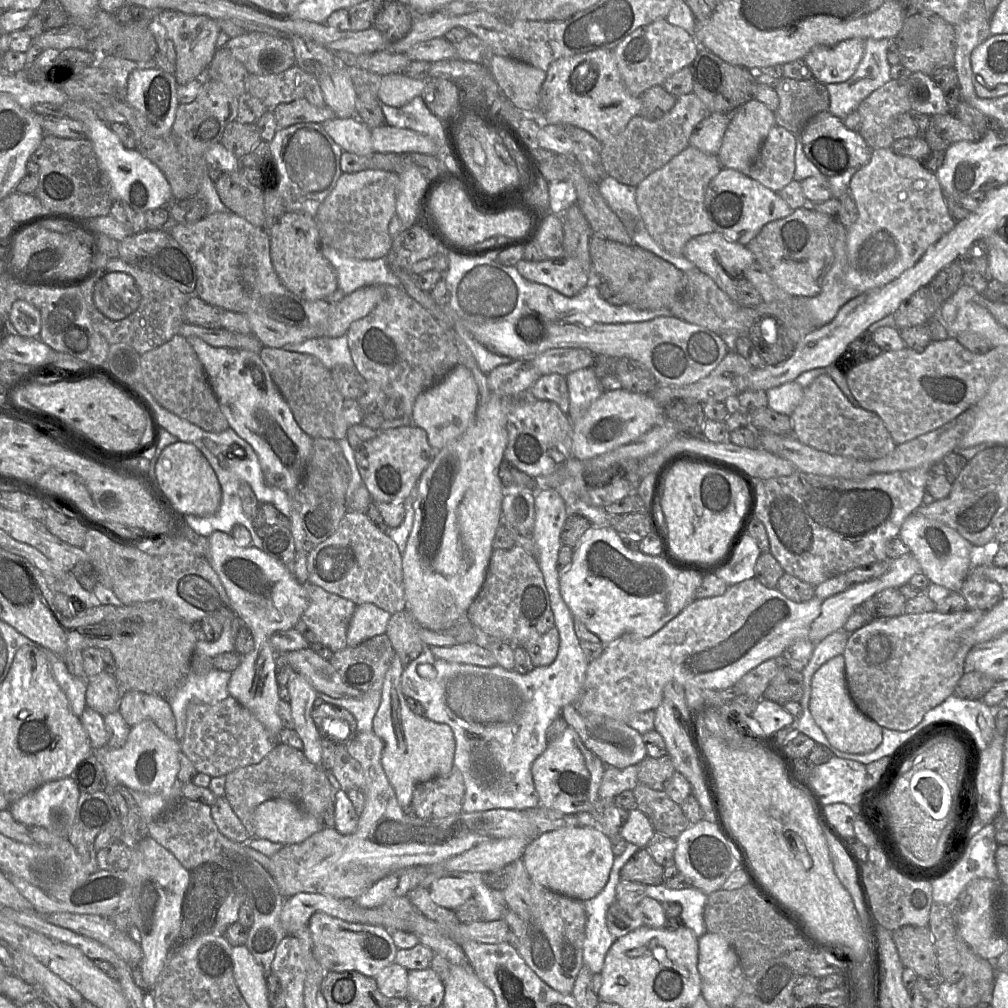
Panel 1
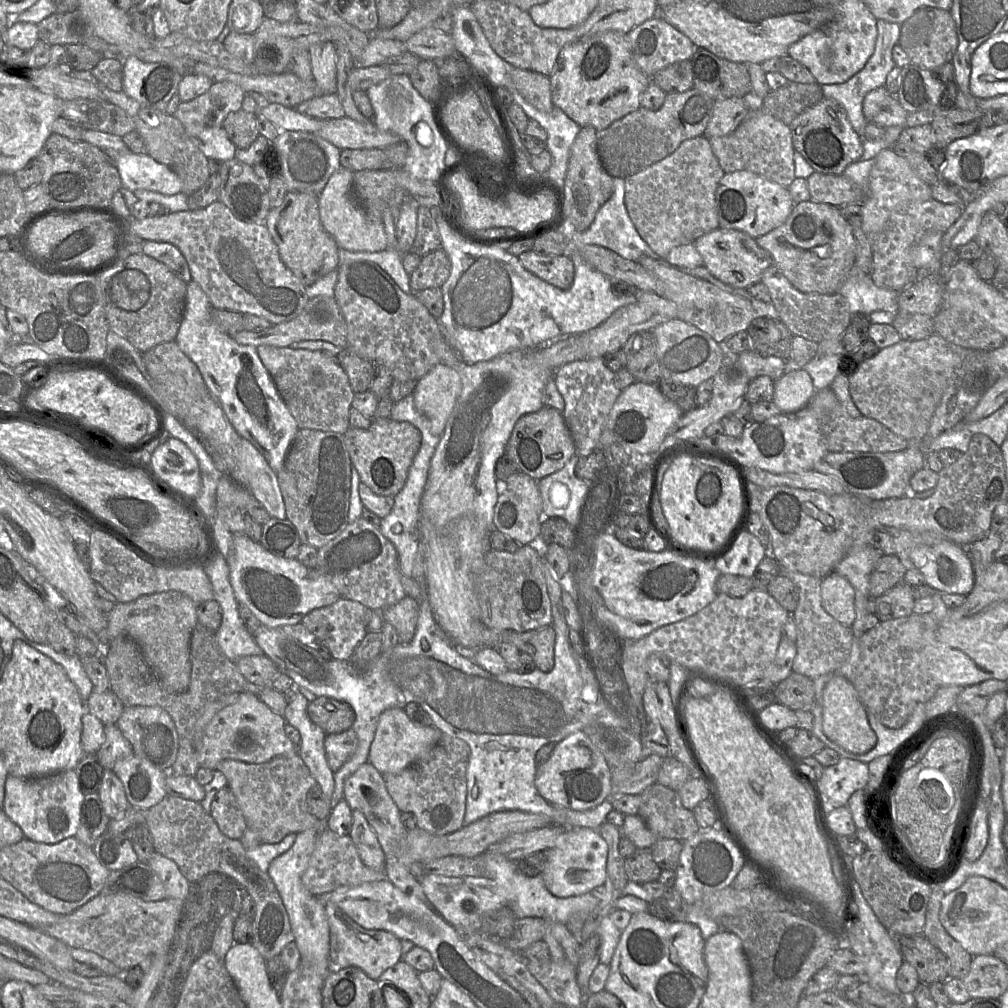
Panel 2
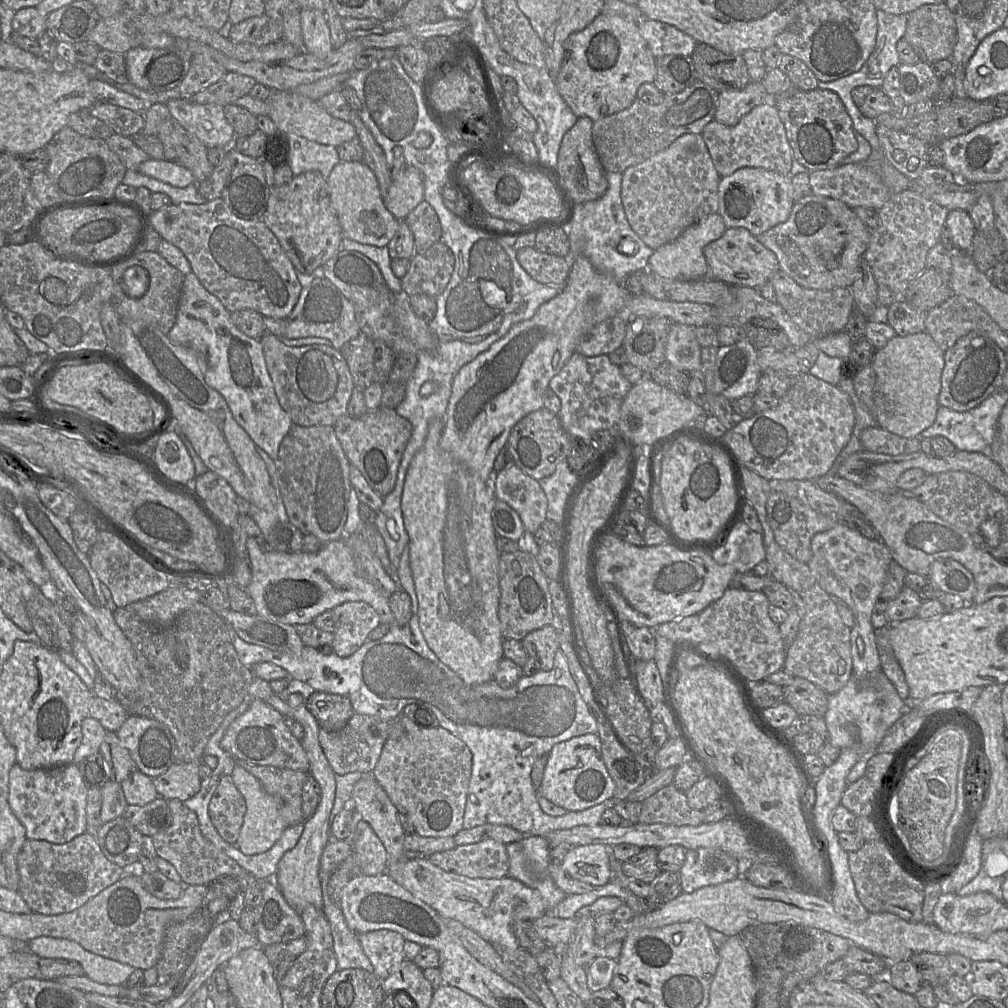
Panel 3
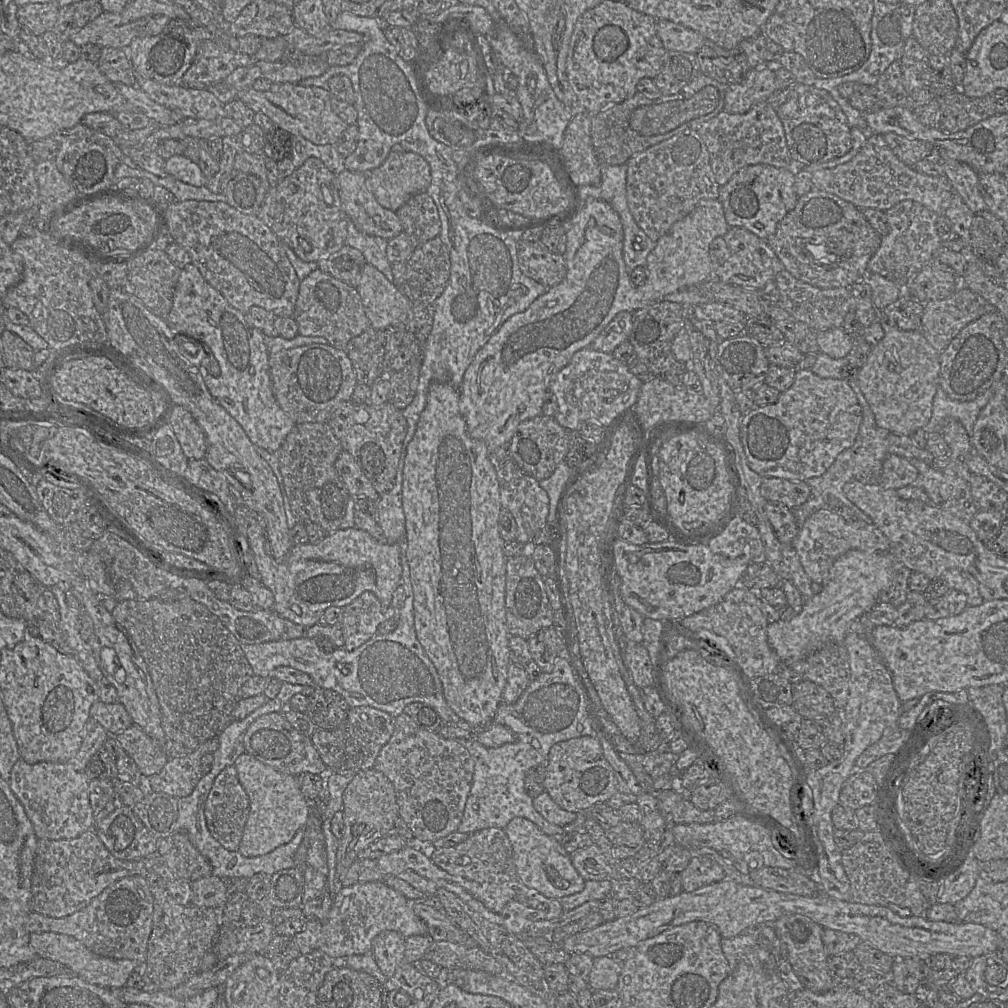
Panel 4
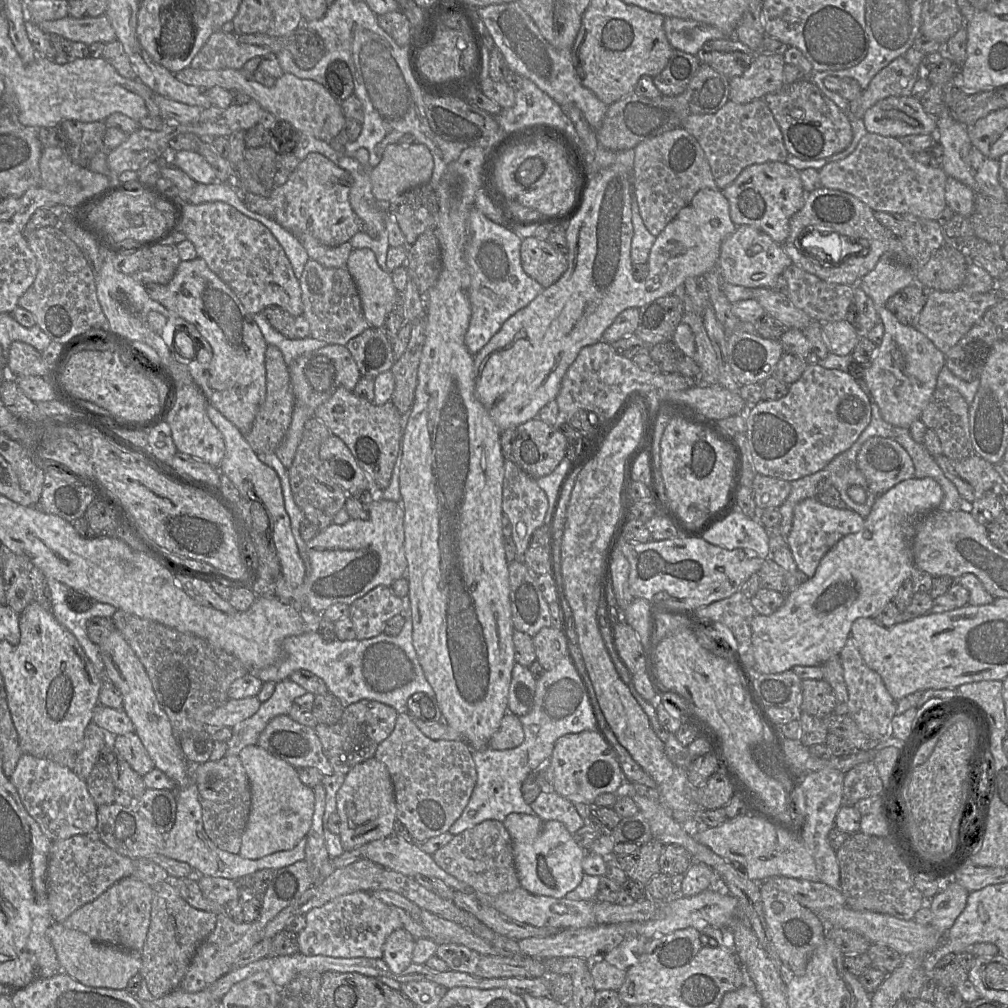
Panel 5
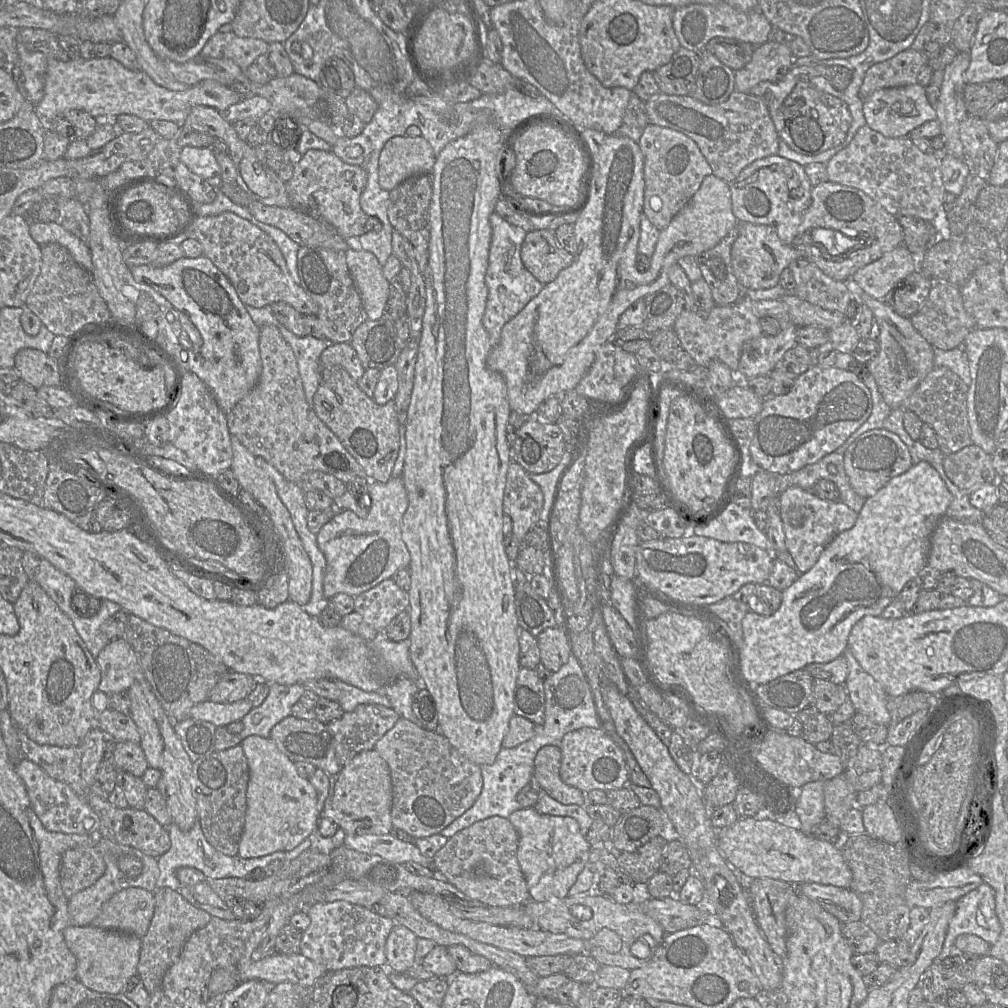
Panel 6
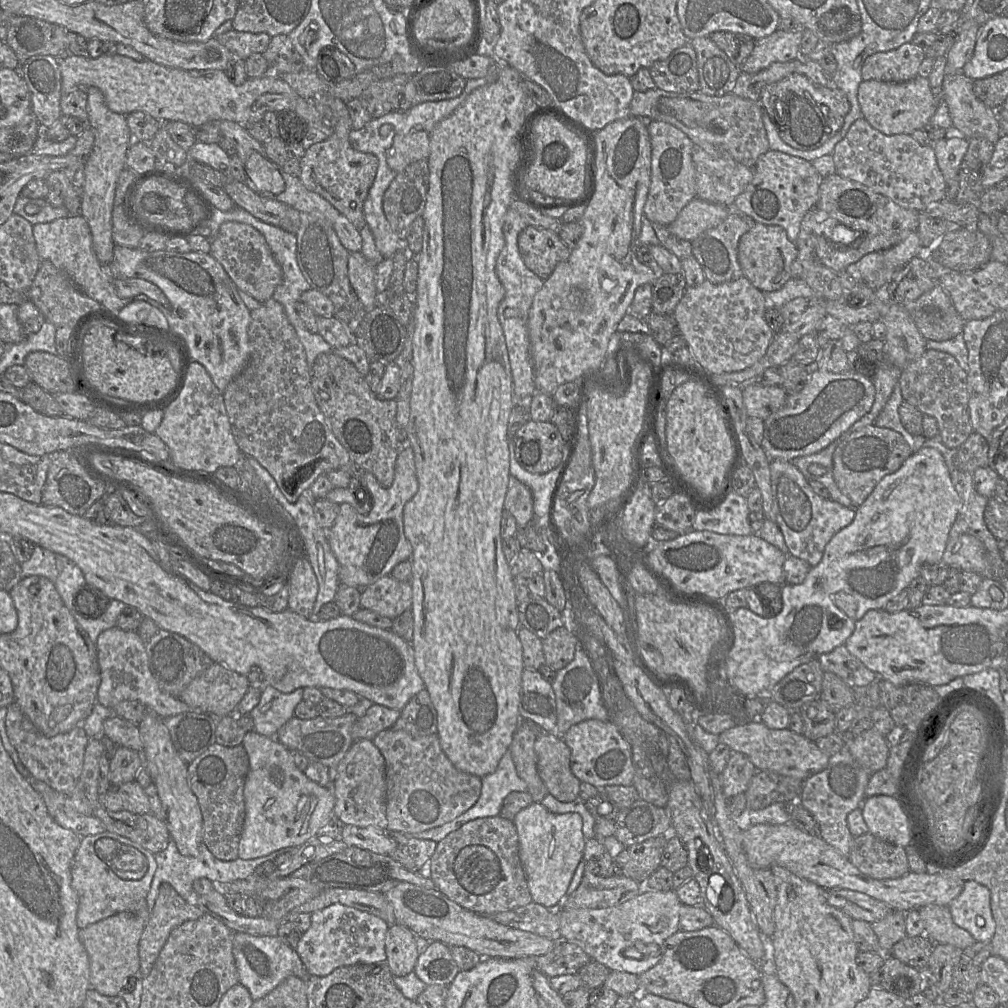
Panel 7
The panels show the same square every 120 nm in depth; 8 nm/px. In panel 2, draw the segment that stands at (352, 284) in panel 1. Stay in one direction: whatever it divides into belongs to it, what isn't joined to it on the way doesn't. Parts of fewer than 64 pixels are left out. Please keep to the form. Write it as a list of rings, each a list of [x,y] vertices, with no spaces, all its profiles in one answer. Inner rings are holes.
[[[339,248],[339,265],[357,261],[370,261],[381,267],[405,293],[413,293],[410,277],[402,265],[402,254],[398,250],[386,249],[376,252],[351,252]]]

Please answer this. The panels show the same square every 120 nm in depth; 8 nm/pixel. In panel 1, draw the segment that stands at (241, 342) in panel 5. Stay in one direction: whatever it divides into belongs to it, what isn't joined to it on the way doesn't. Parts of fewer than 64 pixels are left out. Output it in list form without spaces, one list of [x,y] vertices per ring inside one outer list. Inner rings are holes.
[[[196,336],[185,338],[196,352],[230,427],[257,453],[266,483],[288,494],[295,490],[311,456],[313,438],[298,425],[259,354],[214,347]]]

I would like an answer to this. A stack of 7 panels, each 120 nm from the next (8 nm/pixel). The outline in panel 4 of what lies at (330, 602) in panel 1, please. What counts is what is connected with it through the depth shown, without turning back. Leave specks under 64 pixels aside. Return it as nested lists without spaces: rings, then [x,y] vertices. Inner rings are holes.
[[[365,591],[343,607],[341,623],[344,627],[347,651],[354,650],[377,633],[380,623],[393,618],[398,621],[398,611],[391,605],[383,606],[373,592]]]

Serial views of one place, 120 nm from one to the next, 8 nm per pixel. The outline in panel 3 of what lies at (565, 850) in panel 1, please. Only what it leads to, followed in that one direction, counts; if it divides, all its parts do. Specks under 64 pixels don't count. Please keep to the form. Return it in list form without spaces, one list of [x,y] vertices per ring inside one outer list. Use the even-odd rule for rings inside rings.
[[[603,844],[576,846],[564,856],[560,863],[571,878],[600,887],[611,880],[607,848]]]

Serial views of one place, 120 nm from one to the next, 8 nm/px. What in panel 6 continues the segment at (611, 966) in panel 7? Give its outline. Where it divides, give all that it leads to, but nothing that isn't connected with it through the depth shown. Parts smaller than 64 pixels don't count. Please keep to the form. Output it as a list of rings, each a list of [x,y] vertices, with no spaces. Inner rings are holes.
[[[590,892],[571,897],[550,899],[545,902],[537,902],[529,899],[525,906],[526,912],[533,918],[537,928],[557,934],[565,934],[572,938],[585,941],[593,938],[602,928],[614,931],[621,939],[621,949],[617,953],[609,953],[602,947],[594,947],[588,954],[600,965],[619,966],[633,970],[644,966],[650,959],[637,958],[631,954],[630,948],[634,942],[647,934],[660,943],[666,932],[650,916],[640,910],[634,900],[628,904],[619,904],[602,893]]]

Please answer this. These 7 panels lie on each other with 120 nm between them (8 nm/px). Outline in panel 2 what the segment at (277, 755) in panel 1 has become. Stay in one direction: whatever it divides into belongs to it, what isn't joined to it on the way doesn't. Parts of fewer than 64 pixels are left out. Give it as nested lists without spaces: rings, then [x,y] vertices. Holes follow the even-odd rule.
[[[299,753],[279,755],[260,764],[227,759],[221,761],[216,769],[225,775],[247,827],[256,833],[260,843],[278,843],[290,833],[326,829],[326,821],[319,820],[308,810],[307,794],[317,782]]]

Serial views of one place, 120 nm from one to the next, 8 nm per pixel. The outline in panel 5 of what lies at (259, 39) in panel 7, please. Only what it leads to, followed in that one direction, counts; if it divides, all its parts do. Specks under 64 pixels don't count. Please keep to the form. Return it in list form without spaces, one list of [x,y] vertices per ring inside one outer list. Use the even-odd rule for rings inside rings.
[[[217,31],[202,46],[190,67],[202,70],[242,69],[250,59],[269,52],[268,47],[240,42],[233,31]]]

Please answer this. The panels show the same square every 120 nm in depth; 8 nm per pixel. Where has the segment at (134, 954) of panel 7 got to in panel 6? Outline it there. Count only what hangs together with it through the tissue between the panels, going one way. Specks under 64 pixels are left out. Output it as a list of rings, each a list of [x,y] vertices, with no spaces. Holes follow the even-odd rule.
[[[92,925],[68,926],[63,931],[67,947],[77,960],[75,977],[87,988],[109,994],[119,994],[128,980],[137,974],[142,939],[117,930]]]

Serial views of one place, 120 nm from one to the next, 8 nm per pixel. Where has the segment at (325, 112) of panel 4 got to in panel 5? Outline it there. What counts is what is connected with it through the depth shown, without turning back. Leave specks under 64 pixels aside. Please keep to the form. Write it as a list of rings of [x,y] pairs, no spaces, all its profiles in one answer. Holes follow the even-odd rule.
[[[187,67],[174,75],[184,84],[201,89],[218,86],[228,91],[244,93],[258,102],[263,110],[273,114],[277,120],[290,123],[298,133],[310,134],[325,142],[330,142],[338,135],[346,120],[340,104],[323,85],[313,80],[300,79],[290,73],[284,73],[277,78],[270,88],[256,82],[253,75],[243,69],[202,70]]]

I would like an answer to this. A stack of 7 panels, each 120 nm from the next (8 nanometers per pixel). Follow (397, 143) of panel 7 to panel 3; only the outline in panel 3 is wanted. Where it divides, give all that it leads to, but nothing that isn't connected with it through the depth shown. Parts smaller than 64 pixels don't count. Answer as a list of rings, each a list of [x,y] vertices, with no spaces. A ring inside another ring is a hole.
[[[407,166],[393,177],[385,207],[400,221],[424,200],[424,175],[417,168]]]

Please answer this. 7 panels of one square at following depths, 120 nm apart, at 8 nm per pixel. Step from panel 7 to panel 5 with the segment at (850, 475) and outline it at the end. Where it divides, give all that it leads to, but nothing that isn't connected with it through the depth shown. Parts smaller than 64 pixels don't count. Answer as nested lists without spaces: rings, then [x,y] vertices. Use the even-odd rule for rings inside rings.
[[[875,436],[866,440],[857,455],[857,466],[876,495],[915,476],[910,455],[894,438]]]

